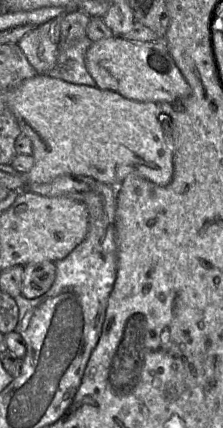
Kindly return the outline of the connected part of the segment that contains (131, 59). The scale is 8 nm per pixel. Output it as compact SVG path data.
M113 35L91 43L85 54L85 64L99 89L117 92L135 101L173 103L191 93L163 41L133 42Z

